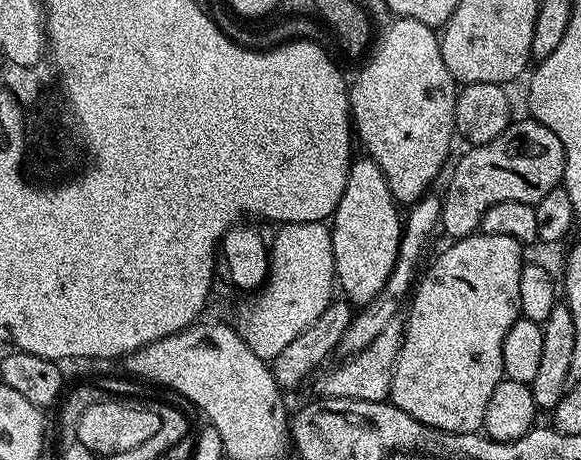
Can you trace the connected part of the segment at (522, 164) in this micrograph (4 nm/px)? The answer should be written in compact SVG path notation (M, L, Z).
M524 116L520 120L512 120L501 132L501 136L493 136L489 144L471 146L468 154L463 154L459 158L459 163L455 167L452 165L451 179L447 182L447 195L442 195L443 211L439 217L442 233L448 234L448 239L458 240L467 238L470 234L479 230L481 220L493 204L505 204L505 200L517 200L518 202L530 202L532 204L541 200L548 192L553 192L563 181L565 172L565 148L545 124L535 121L530 116Z

